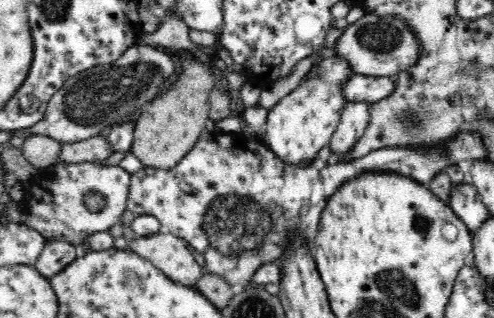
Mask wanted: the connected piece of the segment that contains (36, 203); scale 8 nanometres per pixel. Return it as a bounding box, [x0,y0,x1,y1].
[20,159,131,246]

